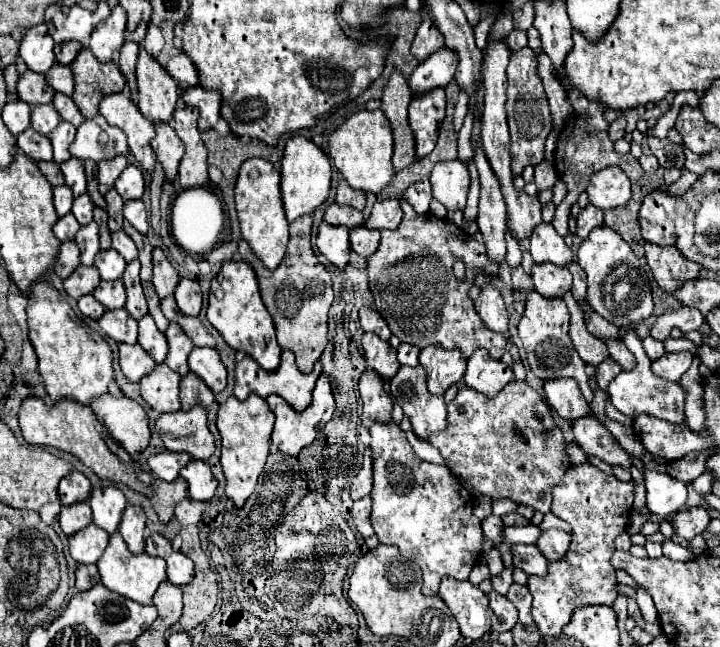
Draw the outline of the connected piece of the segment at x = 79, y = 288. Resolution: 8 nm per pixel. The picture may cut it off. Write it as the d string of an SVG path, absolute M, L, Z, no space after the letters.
M79 265L63 283L67 295L71 295L73 299L79 299L83 295L89 295L97 289L97 285L101 283L101 277L99 277L99 271L95 267L85 267L85 265Z

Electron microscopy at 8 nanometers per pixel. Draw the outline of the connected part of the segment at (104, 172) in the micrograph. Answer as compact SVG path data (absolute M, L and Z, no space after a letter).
M115 157L109 161L101 161L99 163L99 171L97 171L97 179L99 179L99 191L105 195L113 183L117 181L117 177L121 175L121 171L127 167L127 159L125 157Z

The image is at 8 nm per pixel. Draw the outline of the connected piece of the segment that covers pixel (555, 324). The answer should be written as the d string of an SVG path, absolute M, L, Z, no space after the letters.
M525 291L525 313L519 321L519 337L527 351L527 361L533 373L539 379L557 379L557 377L573 377L579 383L581 395L591 403L593 391L589 387L589 379L585 375L585 363L581 361L571 337L569 337L569 311L563 299L549 299L537 291Z

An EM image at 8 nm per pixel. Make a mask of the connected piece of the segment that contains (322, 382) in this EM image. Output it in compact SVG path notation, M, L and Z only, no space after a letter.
M321 375L315 383L315 389L313 389L313 401L311 405L303 411L303 413L297 413L297 411L291 411L291 407L287 405L285 399L281 399L279 395L269 395L267 397L267 403L269 407L273 409L275 413L275 427L273 427L273 435L271 435L271 441L273 445L285 453L285 455L297 455L303 447L311 445L319 433L319 429L331 419L333 415L333 409L335 409L335 399L333 399L333 393L331 393L331 385L327 381L325 375Z

